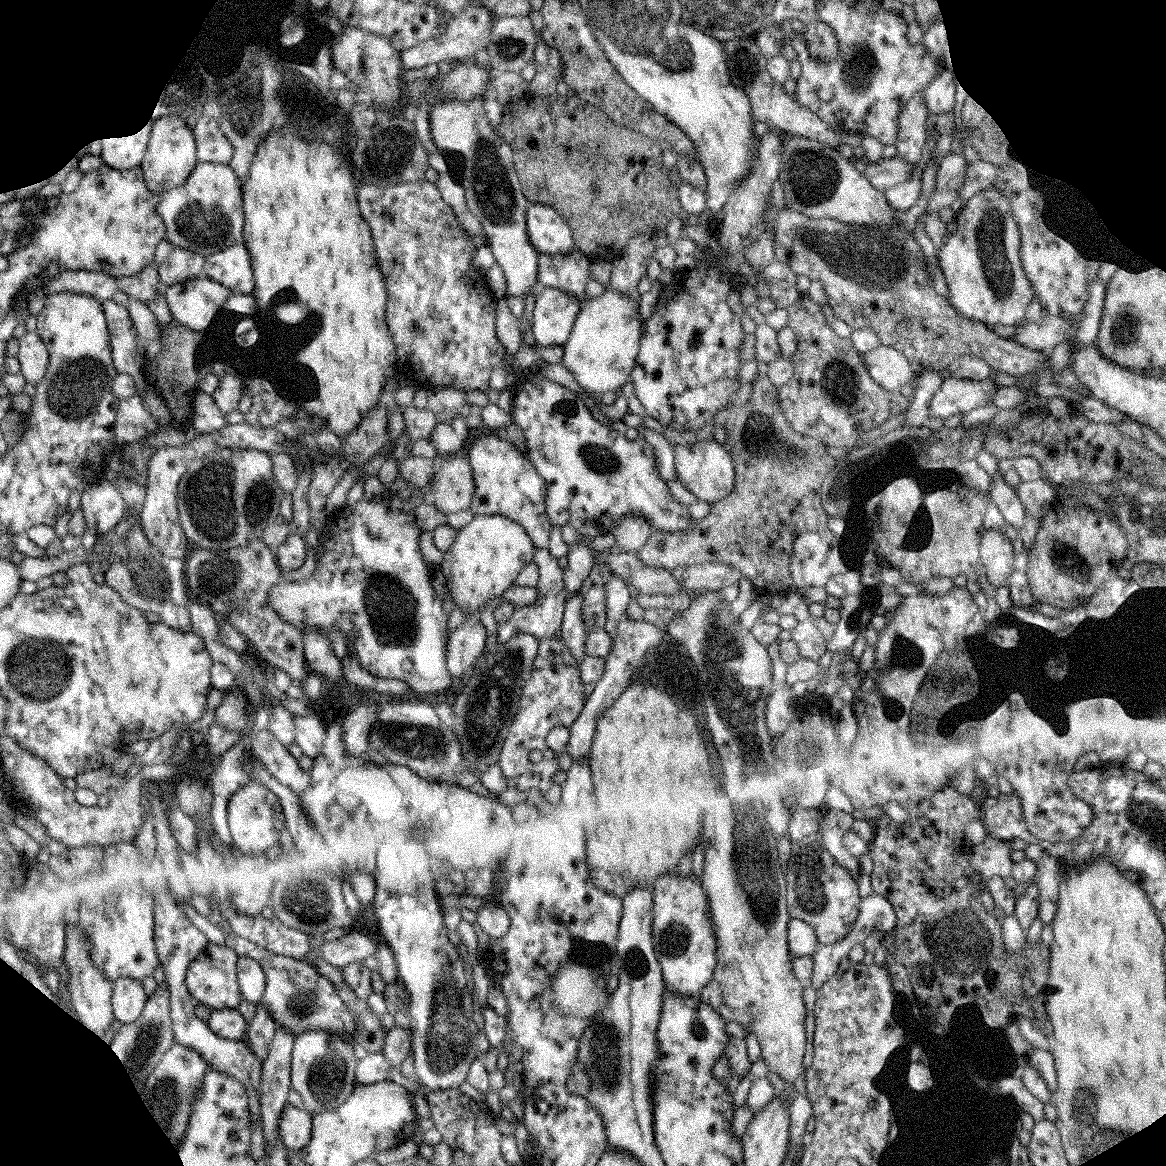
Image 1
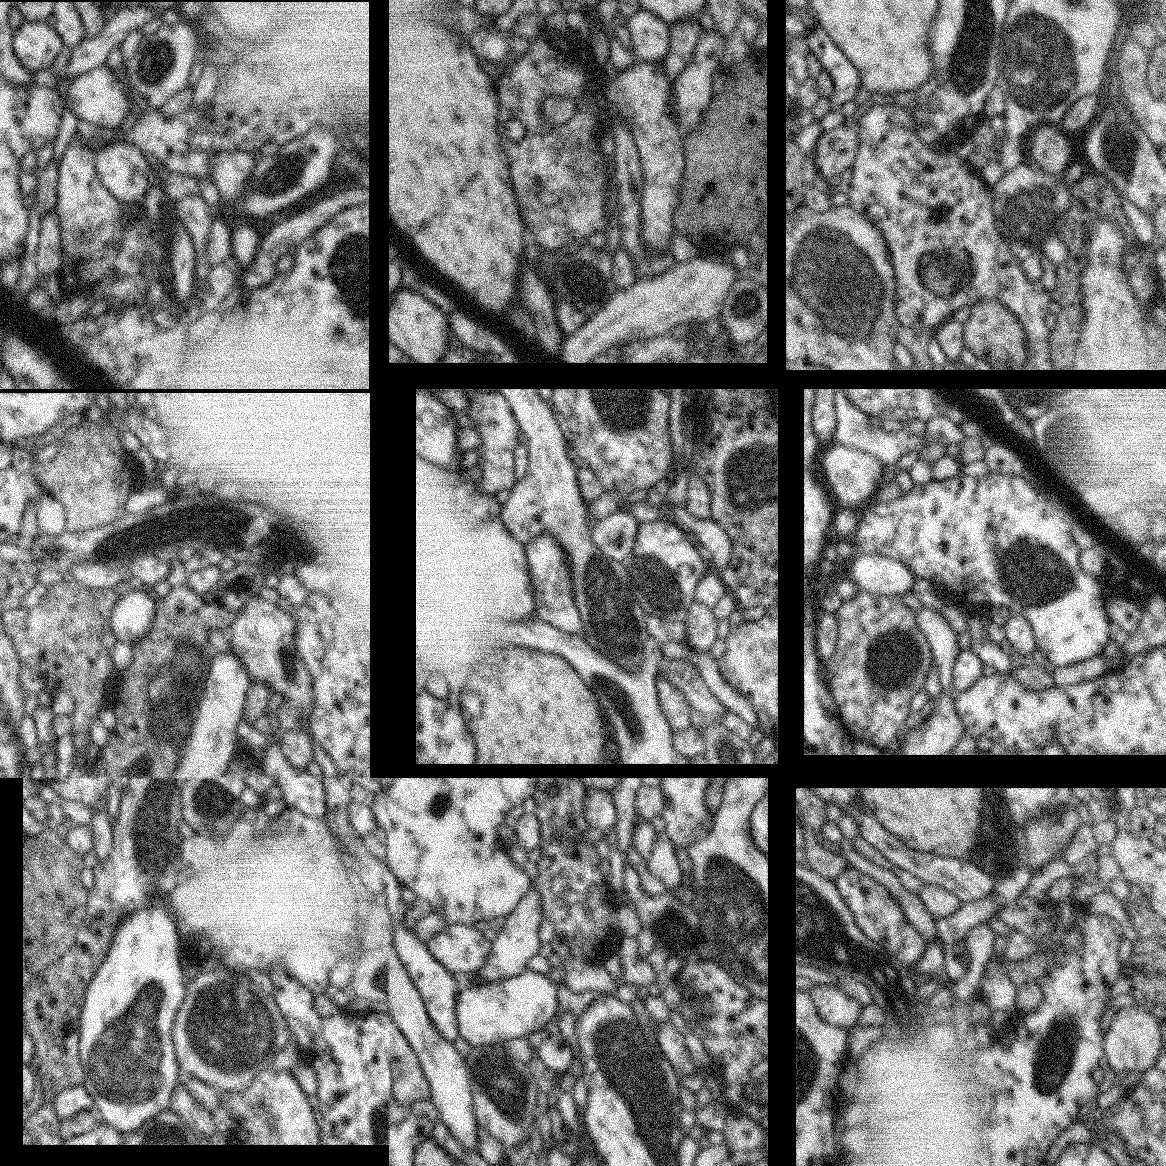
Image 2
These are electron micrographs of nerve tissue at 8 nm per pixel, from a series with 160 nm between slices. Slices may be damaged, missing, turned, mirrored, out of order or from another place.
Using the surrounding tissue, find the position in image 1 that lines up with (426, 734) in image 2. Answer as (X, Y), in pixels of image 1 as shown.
(533, 873)

